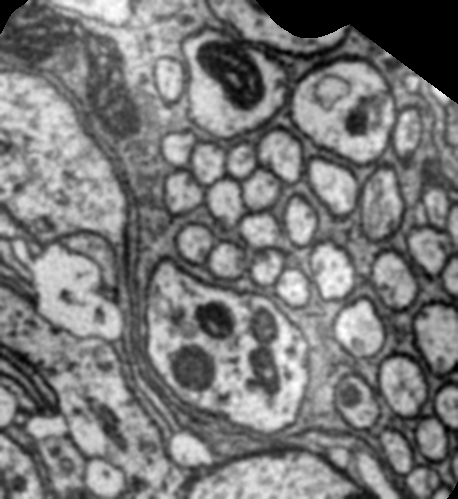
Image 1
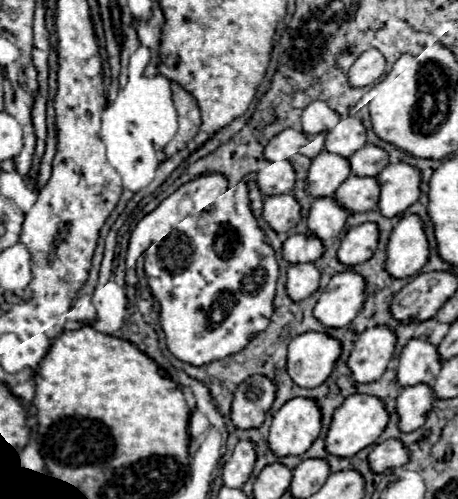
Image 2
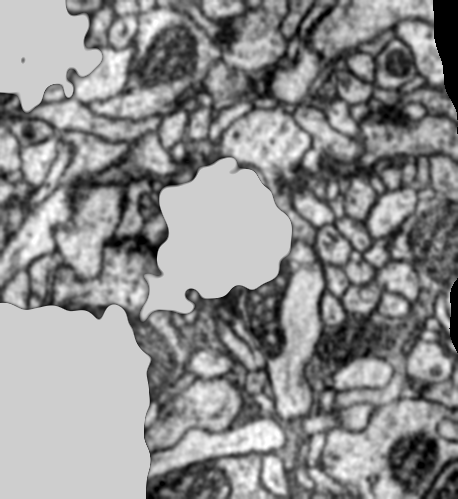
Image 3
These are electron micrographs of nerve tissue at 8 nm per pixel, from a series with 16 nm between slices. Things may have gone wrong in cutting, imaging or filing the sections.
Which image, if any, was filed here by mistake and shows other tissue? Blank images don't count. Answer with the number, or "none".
3

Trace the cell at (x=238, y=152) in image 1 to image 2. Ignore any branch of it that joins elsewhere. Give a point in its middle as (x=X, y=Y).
(x=368, y=162)

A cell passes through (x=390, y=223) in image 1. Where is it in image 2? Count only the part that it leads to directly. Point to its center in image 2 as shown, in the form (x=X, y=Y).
(x=419, y=301)

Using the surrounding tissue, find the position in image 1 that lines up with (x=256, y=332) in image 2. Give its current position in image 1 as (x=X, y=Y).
(x=304, y=353)

